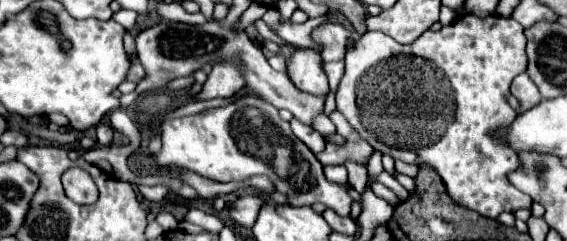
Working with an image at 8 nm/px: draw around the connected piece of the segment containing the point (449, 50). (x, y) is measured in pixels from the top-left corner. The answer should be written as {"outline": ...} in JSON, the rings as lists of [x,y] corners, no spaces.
{"outline":[[[460,16],[454,24],[450,26],[444,26],[440,28],[438,32],[432,32],[432,30],[426,30],[414,44],[398,44],[396,40],[388,38],[384,32],[366,32],[362,34],[352,46],[346,46],[346,56],[344,56],[344,76],[336,88],[336,110],[344,114],[344,118],[352,124],[352,128],[364,138],[368,140],[374,148],[392,148],[392,158],[402,158],[404,162],[410,162],[410,164],[422,164],[422,162],[428,162],[430,166],[436,168],[436,172],[440,174],[442,182],[446,184],[448,188],[448,194],[462,206],[470,208],[470,210],[476,210],[478,214],[482,216],[490,216],[490,218],[498,218],[498,214],[502,212],[516,212],[518,208],[530,208],[532,200],[530,196],[524,196],[524,192],[520,192],[516,186],[512,186],[506,178],[506,174],[510,170],[516,170],[520,160],[516,156],[516,152],[504,142],[504,138],[496,138],[492,136],[494,130],[498,128],[508,128],[508,124],[512,124],[512,120],[516,118],[516,110],[512,110],[508,104],[506,104],[506,94],[510,92],[510,82],[514,80],[514,76],[526,72],[526,66],[528,66],[528,60],[526,60],[526,52],[524,52],[524,46],[526,46],[526,36],[524,36],[524,28],[512,20],[512,18],[502,18],[502,16],[486,16],[486,18],[476,18],[476,16]]]}

